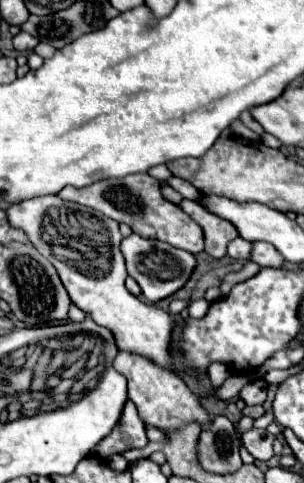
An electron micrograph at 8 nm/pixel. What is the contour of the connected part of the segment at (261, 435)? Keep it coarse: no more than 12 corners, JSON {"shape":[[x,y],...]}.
{"shape":[[256,427],[242,433],[244,447],[254,459],[268,461],[274,455],[274,439]]}

